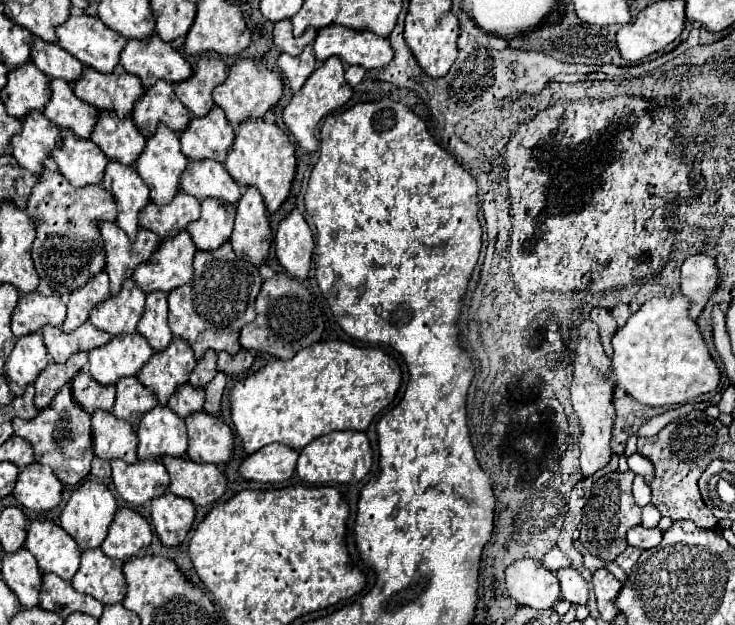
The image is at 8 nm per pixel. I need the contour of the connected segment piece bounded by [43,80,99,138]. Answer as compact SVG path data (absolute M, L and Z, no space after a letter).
M51 80L51 96L43 114L57 126L73 130L79 138L89 138L99 118L99 110L87 106L81 98L75 98L71 84L63 80Z

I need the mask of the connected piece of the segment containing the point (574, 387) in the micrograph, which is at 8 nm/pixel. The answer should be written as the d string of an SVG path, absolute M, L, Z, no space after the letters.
M583 320L581 326L577 328L577 352L573 360L573 382L571 382L571 406L581 422L581 438L579 438L579 448L581 448L581 470L583 476L593 476L599 468L603 468L609 458L611 458L611 426L615 418L615 408L613 408L613 384L607 382L603 376L609 370L609 358L603 352L603 346L599 342L599 332L595 330L595 324L591 320Z

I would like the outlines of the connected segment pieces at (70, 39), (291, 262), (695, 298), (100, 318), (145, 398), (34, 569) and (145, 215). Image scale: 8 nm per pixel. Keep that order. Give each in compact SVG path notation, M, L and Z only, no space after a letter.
M79 14L79 16L69 16L67 22L63 22L63 26L59 26L57 30L57 42L61 48L65 48L67 52L71 52L79 62L99 70L99 72L113 72L119 64L119 52L123 50L127 38L123 38L121 34L115 34L115 30L107 28L99 18L95 16L87 16L87 14Z
M293 208L277 226L275 234L277 260L289 274L303 280L309 272L313 246L315 242L311 228L307 226L303 214L297 208Z
M707 254L689 256L681 266L681 294L689 298L689 314L693 320L701 314L713 290L717 288L719 274L715 262Z
M127 278L119 294L113 294L107 302L91 310L89 322L113 336L135 332L135 326L143 314L143 306L145 294L139 290L139 286L135 286L133 278Z
M121 378L117 382L117 396L113 406L113 414L117 418L137 426L139 416L151 410L153 406L157 406L155 394L151 394L147 386L143 388L143 384L137 378Z
M19 548L15 554L5 554L1 576L23 606L31 608L39 604L41 572L29 550Z
M179 190L179 194L175 194L175 198L167 206L159 206L155 202L143 206L143 210L139 212L139 226L153 230L161 238L169 238L197 218L199 200Z

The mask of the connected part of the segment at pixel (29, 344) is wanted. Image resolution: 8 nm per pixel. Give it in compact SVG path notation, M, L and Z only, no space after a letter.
M27 334L27 338L17 338L17 344L7 358L7 366L3 366L3 376L9 382L11 394L23 394L25 386L33 384L47 364L47 348L41 334Z

